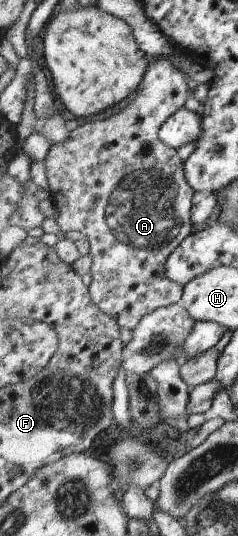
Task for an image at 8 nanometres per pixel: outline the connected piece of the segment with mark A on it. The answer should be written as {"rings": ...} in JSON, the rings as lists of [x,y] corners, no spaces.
{"rings":[[[160,57],[158,62],[150,66],[142,86],[140,86],[138,96],[128,104],[123,110],[116,115],[104,120],[92,120],[83,126],[79,126],[72,131],[70,138],[66,142],[54,144],[46,158],[49,181],[51,184],[50,194],[59,209],[59,218],[57,222],[64,234],[72,230],[79,230],[89,238],[91,243],[91,256],[93,257],[93,265],[91,274],[93,282],[91,284],[92,296],[94,302],[101,306],[108,314],[111,314],[118,320],[123,329],[136,330],[140,326],[140,322],[144,320],[147,314],[156,312],[159,308],[181,303],[185,294],[185,286],[172,280],[167,273],[167,264],[175,250],[178,250],[188,236],[195,233],[193,221],[194,196],[196,190],[188,180],[186,160],[180,156],[180,152],[172,146],[168,146],[161,138],[160,131],[164,128],[164,124],[186,106],[186,102],[192,95],[192,90],[188,86],[189,76],[181,69],[180,65],[173,59]]]}

